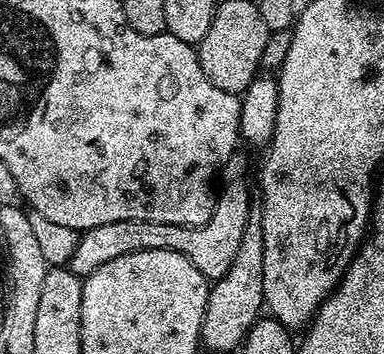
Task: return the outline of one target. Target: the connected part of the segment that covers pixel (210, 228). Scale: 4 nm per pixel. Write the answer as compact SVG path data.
M234 152L220 171L219 189L215 194L211 220L207 220L207 224L202 226L176 226L175 224L155 224L143 220L115 220L115 224L99 224L99 228L91 228L81 234L79 244L75 248L75 256L71 256L68 269L75 274L88 276L96 272L103 264L107 264L111 260L119 260L119 256L127 256L131 252L174 250L183 256L187 256L187 260L191 260L191 264L195 264L195 268L199 268L199 272L203 272L205 278L210 280L221 278L227 272L227 268L231 268L231 260L235 260L235 252L239 252L239 244L243 240L243 228L247 228L247 220L251 213L249 186L245 183L244 174L245 158L241 155L241 152Z

